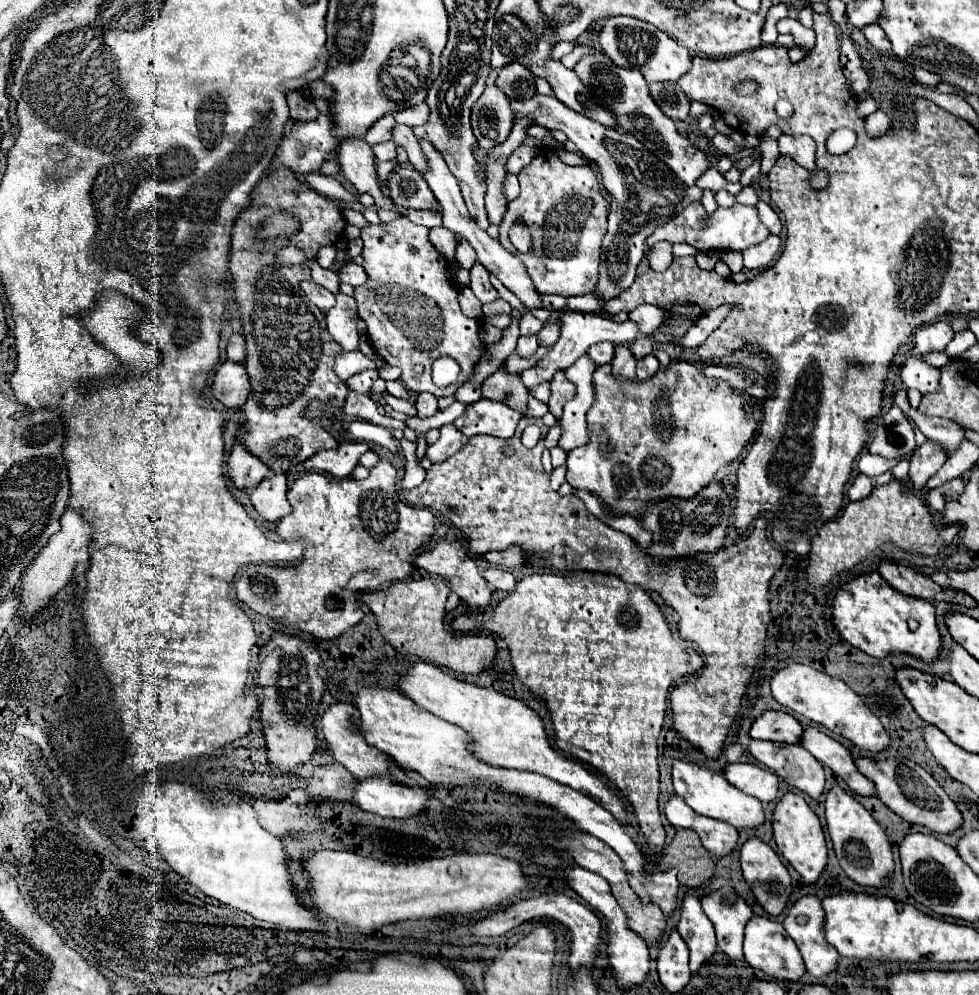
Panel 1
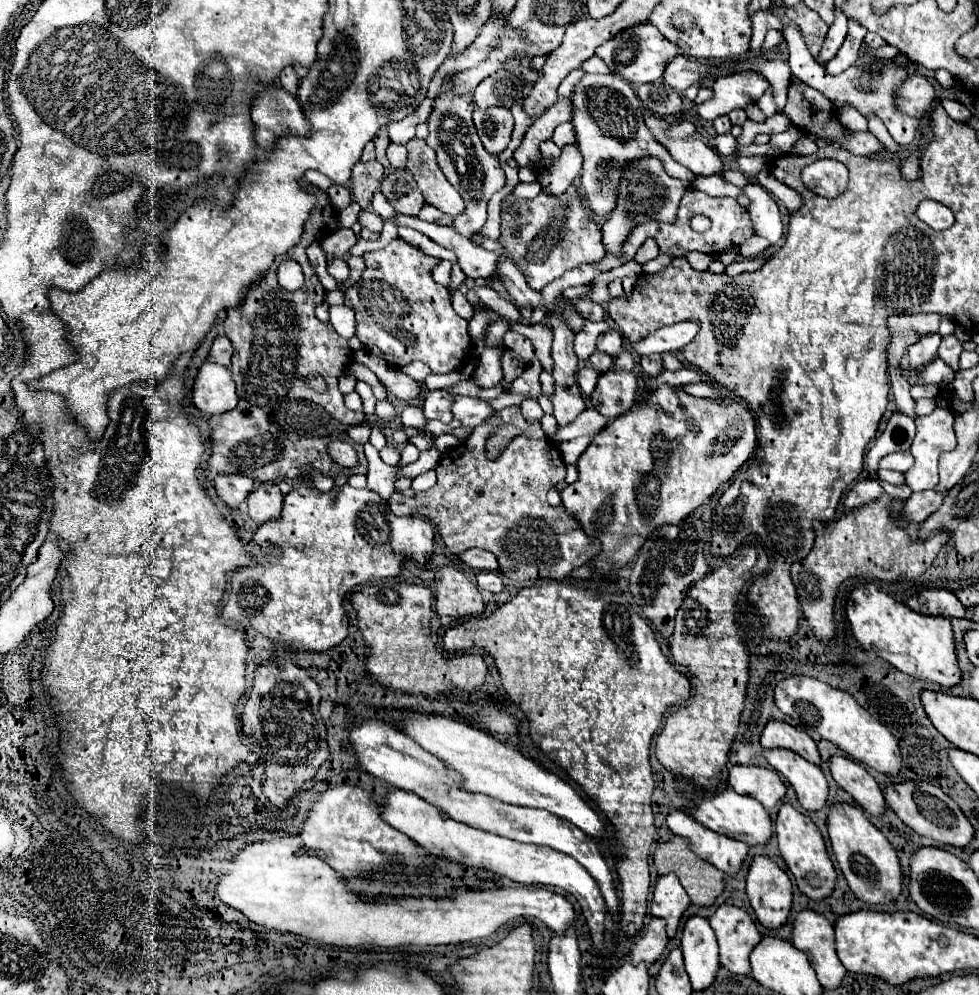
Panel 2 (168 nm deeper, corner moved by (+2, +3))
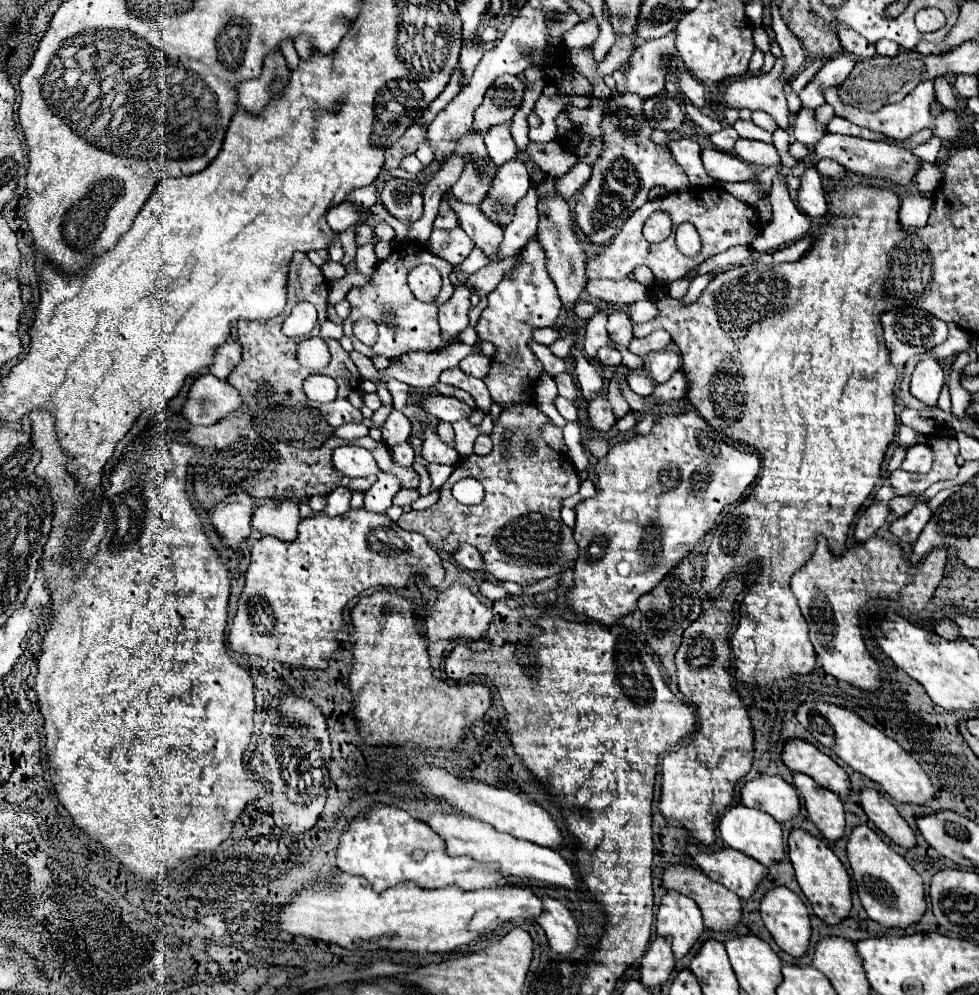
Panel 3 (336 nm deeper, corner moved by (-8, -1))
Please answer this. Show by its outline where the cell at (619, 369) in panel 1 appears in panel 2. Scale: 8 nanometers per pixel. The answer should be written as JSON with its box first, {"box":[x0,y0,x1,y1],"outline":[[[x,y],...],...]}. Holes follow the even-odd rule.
{"box":[590,370,638,420],"outline":[[[610,370],[606,374],[600,374],[596,388],[590,394],[590,402],[602,416],[614,420],[634,406],[636,392],[638,380],[632,372]]]}

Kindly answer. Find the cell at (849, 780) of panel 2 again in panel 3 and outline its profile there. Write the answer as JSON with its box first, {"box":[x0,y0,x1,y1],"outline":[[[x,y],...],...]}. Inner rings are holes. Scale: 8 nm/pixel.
{"box":[860,788,914,846],"outline":[[[862,788],[860,790],[862,808],[868,814],[868,818],[876,824],[878,830],[882,830],[892,842],[900,846],[914,846],[914,834],[908,822],[898,814],[898,810],[874,788]]]}

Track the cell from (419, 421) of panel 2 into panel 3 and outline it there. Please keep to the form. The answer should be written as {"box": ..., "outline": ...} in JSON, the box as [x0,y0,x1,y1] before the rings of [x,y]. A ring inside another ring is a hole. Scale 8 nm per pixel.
{"box":[422,424,458,466],"outline":[[[422,424],[422,432],[424,432],[424,444],[422,444],[422,458],[426,462],[434,462],[434,464],[448,464],[454,466],[458,462],[458,452],[454,450],[454,446],[448,446],[436,432],[434,426],[430,424]]]}

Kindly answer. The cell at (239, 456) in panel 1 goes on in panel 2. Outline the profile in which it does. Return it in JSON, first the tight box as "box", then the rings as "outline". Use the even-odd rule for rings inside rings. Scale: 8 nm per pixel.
{"box":[214,474,254,510],"outline":[[[220,474],[214,480],[218,498],[232,510],[238,510],[240,504],[248,498],[254,488],[254,480],[242,474]]]}

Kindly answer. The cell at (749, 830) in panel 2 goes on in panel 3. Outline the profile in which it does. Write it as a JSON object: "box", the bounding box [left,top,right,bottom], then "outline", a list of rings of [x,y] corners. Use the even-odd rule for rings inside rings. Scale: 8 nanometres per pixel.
{"box":[718,804,784,866],"outline":[[[736,804],[736,806],[730,806],[724,816],[720,818],[720,824],[718,824],[718,830],[720,830],[720,836],[722,840],[734,848],[734,850],[740,850],[748,856],[752,856],[754,860],[762,862],[764,866],[772,866],[776,862],[782,860],[784,856],[784,838],[782,838],[782,828],[780,824],[766,812],[762,810],[756,810],[756,808],[746,808],[742,804]]]}

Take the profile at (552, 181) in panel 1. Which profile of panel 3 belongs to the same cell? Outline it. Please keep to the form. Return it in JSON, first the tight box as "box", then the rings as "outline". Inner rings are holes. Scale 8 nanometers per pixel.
{"box":[476,240,562,408],"outline":[[[532,240],[520,252],[516,268],[508,270],[500,284],[488,294],[488,308],[480,314],[476,326],[480,340],[496,344],[496,358],[492,360],[492,368],[484,382],[492,394],[492,400],[502,404],[502,408],[506,408],[512,402],[530,400],[526,396],[528,392],[524,390],[524,386],[536,384],[538,374],[542,370],[542,362],[528,348],[528,342],[532,340],[532,330],[553,327],[561,309],[562,302],[554,288],[554,282],[546,272],[546,252],[538,244],[538,240]]]}

